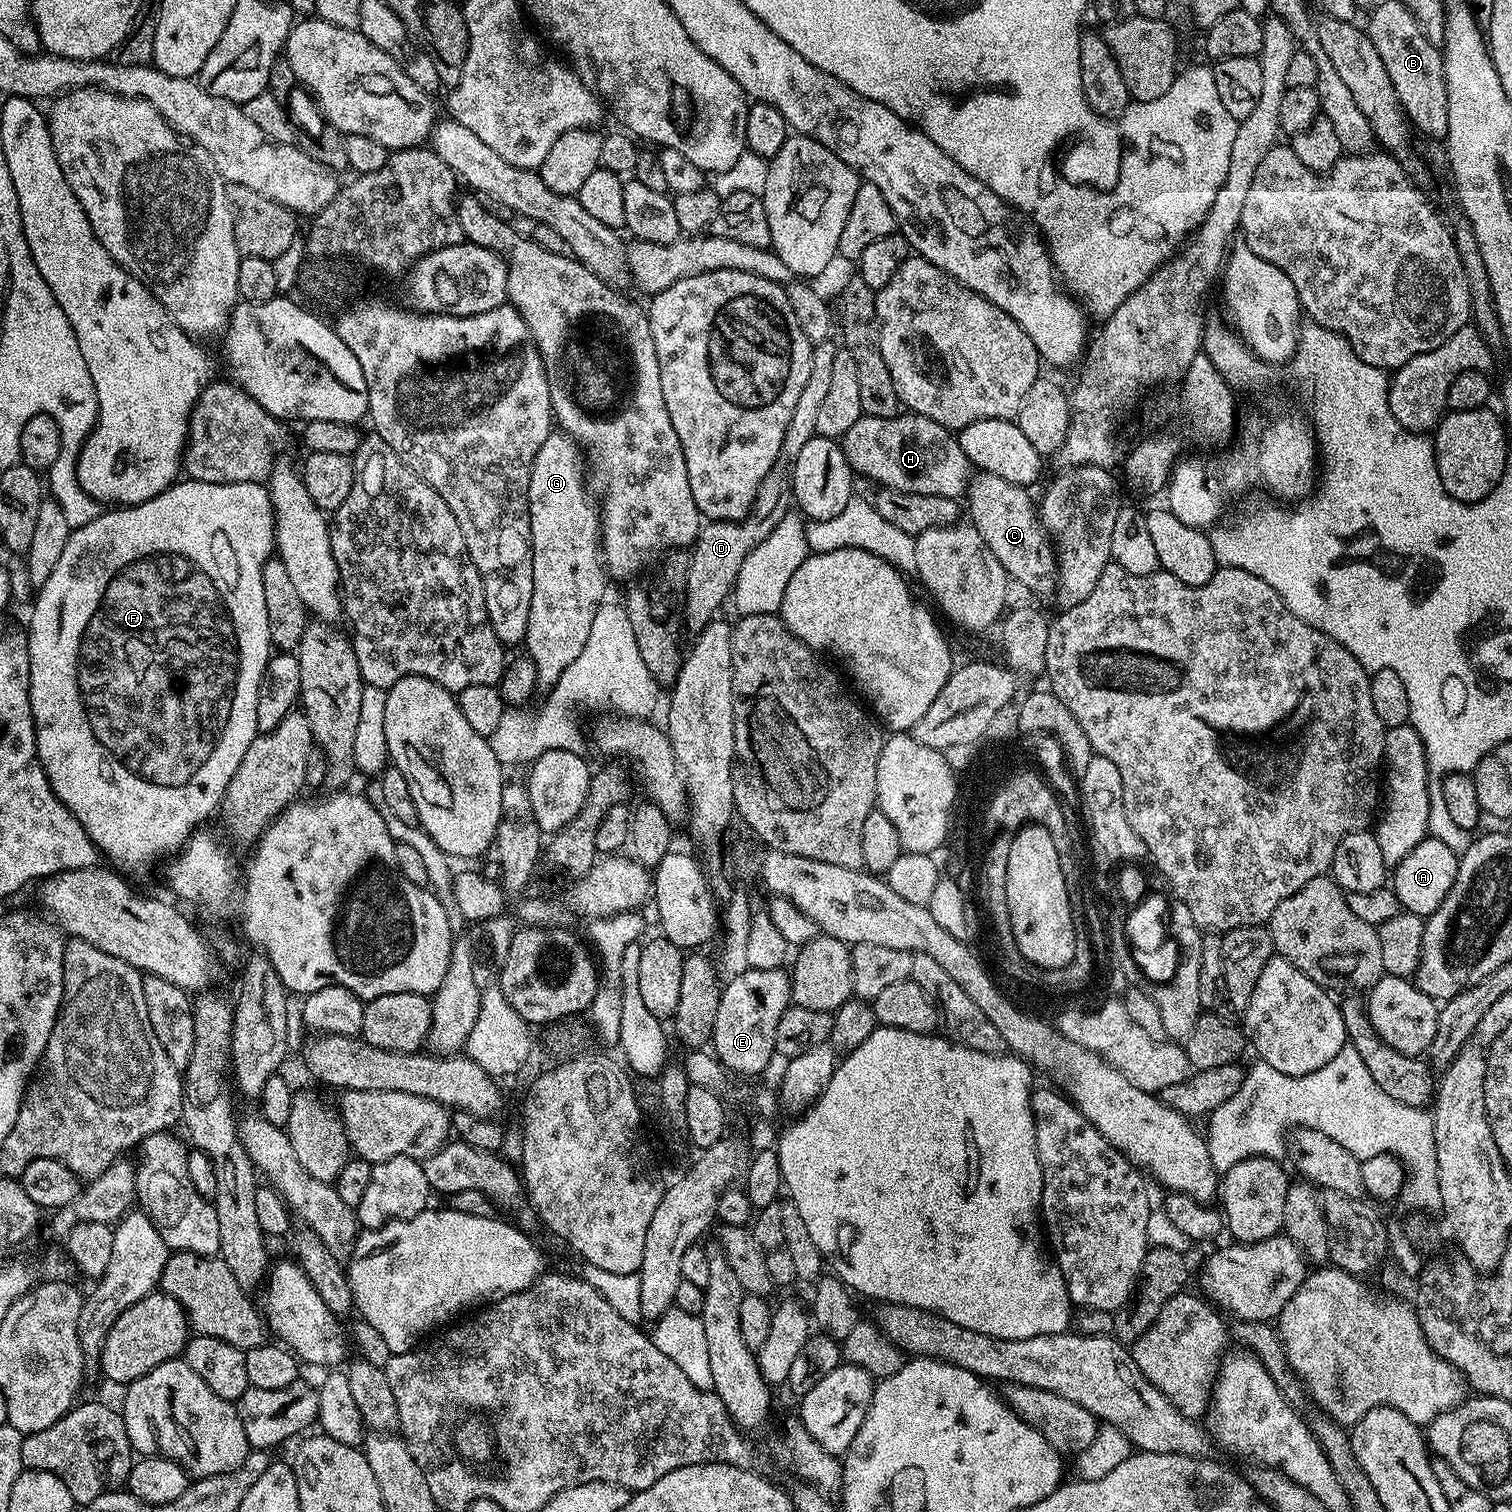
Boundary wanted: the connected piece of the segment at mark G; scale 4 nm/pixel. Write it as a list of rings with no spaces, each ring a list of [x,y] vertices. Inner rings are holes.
[[[553,430],[546,438],[546,442],[542,442],[528,479],[534,594],[530,598],[530,622],[526,622],[523,647],[527,656],[534,662],[536,687],[544,694],[551,692],[558,678],[566,670],[566,666],[570,666],[570,662],[574,662],[574,658],[582,654],[582,646],[586,646],[586,638],[590,638],[594,614],[598,614],[598,606],[606,600],[604,596],[606,569],[600,547],[601,515],[601,509],[590,495],[590,488],[586,483],[586,460],[580,445],[571,440],[566,433]]]

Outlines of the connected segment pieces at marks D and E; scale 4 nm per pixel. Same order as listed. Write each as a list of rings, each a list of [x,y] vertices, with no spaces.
[[[832,342],[813,347],[810,378],[806,378],[806,386],[798,397],[798,403],[794,405],[790,426],[786,426],[786,438],[782,438],[782,450],[774,466],[770,466],[770,474],[762,478],[762,486],[758,486],[756,500],[747,516],[743,520],[714,520],[705,523],[696,536],[696,543],[691,545],[692,561],[688,564],[688,580],[686,576],[682,584],[682,624],[692,634],[700,633],[719,613],[716,611],[723,606],[724,599],[729,599],[746,556],[778,526],[793,507],[792,466],[798,462],[798,454],[802,454],[806,442],[810,442],[816,435],[814,422],[818,419],[818,409],[822,407],[830,387],[832,363],[837,350],[837,345],[832,345]]]
[[[765,966],[762,968],[745,967],[732,981],[725,983],[720,990],[718,1014],[714,1018],[714,1030],[710,1041],[711,1051],[729,1073],[745,1072],[756,1076],[776,1056],[774,1034],[778,1030],[778,1018],[793,1003],[792,977],[783,967]]]

